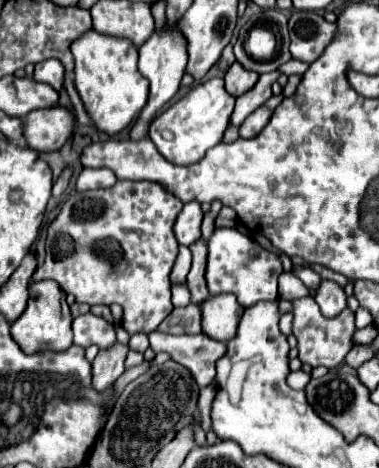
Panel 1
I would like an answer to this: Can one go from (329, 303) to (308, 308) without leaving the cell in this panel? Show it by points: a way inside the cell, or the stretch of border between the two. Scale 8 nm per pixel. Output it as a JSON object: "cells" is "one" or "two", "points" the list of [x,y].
{"cells":"two","points":[[314,295],[314,300],[318,303],[319,309],[326,318],[335,318],[338,314],[342,313],[342,310],[347,309]]}

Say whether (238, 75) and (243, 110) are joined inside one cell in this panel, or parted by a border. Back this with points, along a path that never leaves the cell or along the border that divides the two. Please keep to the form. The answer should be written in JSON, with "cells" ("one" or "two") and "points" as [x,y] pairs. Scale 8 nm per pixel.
{"cells":"two","points":[[235,99],[238,98],[238,96],[241,96],[242,94],[248,92],[248,90],[251,90],[256,85],[256,82],[258,82],[259,75]]}

